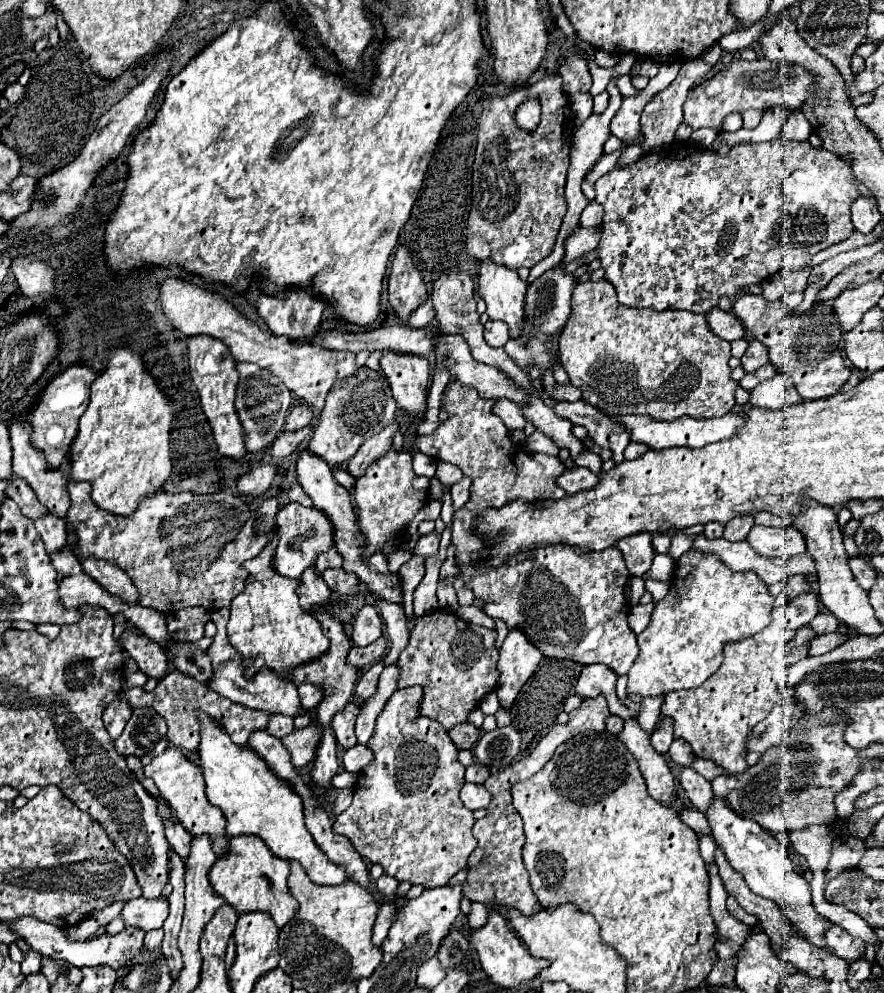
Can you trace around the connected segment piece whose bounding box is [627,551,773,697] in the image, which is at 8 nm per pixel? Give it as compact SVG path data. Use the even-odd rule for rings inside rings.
M687 551L675 561L675 583L669 593L655 605L651 623L647 629L637 635L639 655L629 669L627 695L657 697L667 695L679 689L693 689L707 681L723 663L723 647L729 641L743 641L759 633L771 621L773 597L767 591L767 585L757 579L755 573L733 573L725 563L713 555L703 555L697 551Z

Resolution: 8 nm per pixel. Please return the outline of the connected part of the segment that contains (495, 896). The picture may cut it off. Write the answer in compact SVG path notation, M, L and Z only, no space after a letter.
M597 695L597 697L585 697L581 701L581 705L569 713L569 721L565 725L555 725L539 743L537 747L525 755L523 759L511 763L509 767L505 767L503 771L497 771L493 775L489 775L489 779L483 783L485 789L493 795L491 805L487 807L487 815L479 821L475 821L473 825L473 837L479 841L477 849L471 853L469 857L469 865L467 865L467 879L463 883L463 895L471 901L479 901L479 903L497 903L497 905L507 905L507 907L517 907L521 913L531 915L533 909L537 909L537 897L531 889L529 883L529 875L527 869L523 865L521 859L521 847L525 843L525 833L523 833L523 821L519 817L519 813L513 809L511 805L511 785L517 781L525 781L531 775L535 775L555 753L555 749L565 743L567 739L583 733L583 731L603 731L605 729L605 719L609 717L609 709L607 709L607 701L605 695Z

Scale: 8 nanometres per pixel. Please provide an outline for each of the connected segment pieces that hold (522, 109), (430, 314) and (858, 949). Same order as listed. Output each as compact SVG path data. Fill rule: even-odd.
M527 99L517 107L515 121L517 121L519 127L525 127L527 131L533 131L539 123L539 115L541 115L541 105L537 103L537 99Z
M425 303L421 307L417 307L417 311L413 311L413 315L409 317L407 327L425 327L435 319L435 311L431 303Z
M835 923L831 925L829 931L825 931L825 943L827 943L827 949L831 953L839 955L841 959L845 959L849 963L855 961L855 959L859 959L865 953L863 939L849 935L843 927L839 927Z

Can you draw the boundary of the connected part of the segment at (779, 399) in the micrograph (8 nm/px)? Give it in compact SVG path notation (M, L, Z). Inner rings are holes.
M775 373L771 379L763 381L751 391L751 401L755 407L763 409L785 409L793 405L805 403L797 389L793 389L793 381L785 373Z

